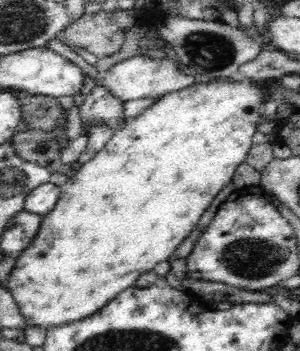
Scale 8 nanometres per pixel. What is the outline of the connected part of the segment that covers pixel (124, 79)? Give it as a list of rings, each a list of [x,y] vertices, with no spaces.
[[[135,55],[115,64],[103,74],[103,78],[104,87],[108,88],[109,95],[123,102],[139,100],[139,98],[159,98],[196,83],[193,77],[183,74],[173,60],[167,57],[153,59],[147,55]]]

